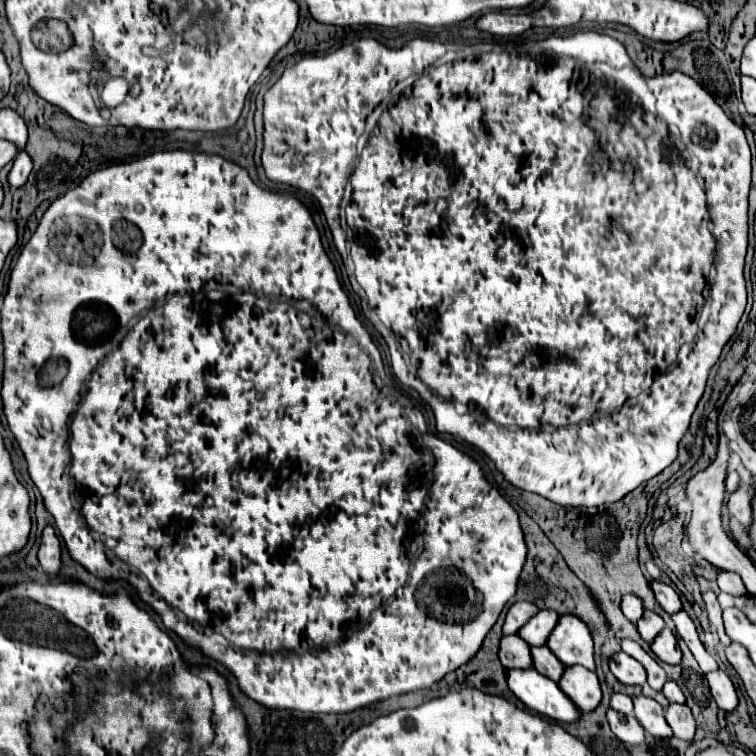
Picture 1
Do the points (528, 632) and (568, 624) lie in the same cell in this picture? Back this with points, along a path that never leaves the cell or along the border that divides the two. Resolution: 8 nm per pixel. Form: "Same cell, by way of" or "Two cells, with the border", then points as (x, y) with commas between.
Two cells, with the border (546, 646), (547, 641), (549, 640), (551, 633), (553, 632), (553, 629), (555, 629), (557, 623), (559, 622), (560, 614)

